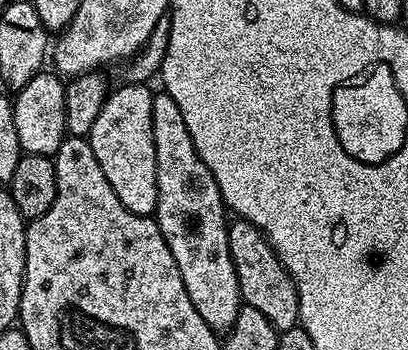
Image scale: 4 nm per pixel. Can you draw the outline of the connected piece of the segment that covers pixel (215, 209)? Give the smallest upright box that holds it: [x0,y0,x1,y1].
[153,93,241,333]

